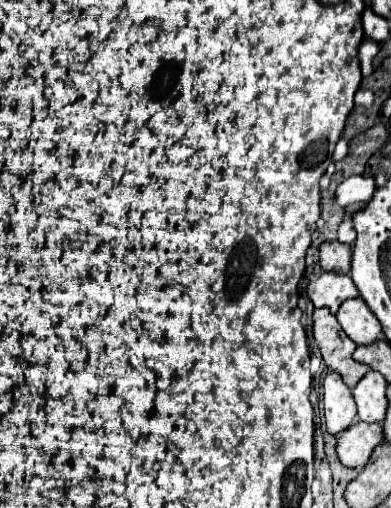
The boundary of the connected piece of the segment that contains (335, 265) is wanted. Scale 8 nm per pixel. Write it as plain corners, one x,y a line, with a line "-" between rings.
326,241
320,245
320,267
324,271
346,275
350,273
352,249
338,241

